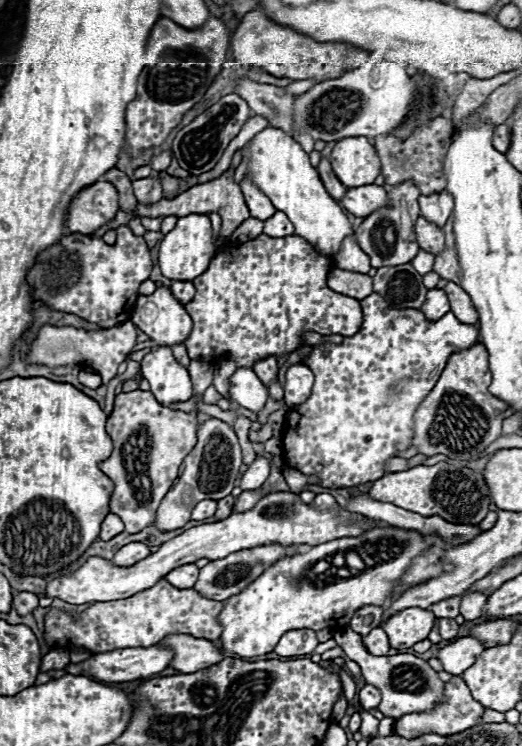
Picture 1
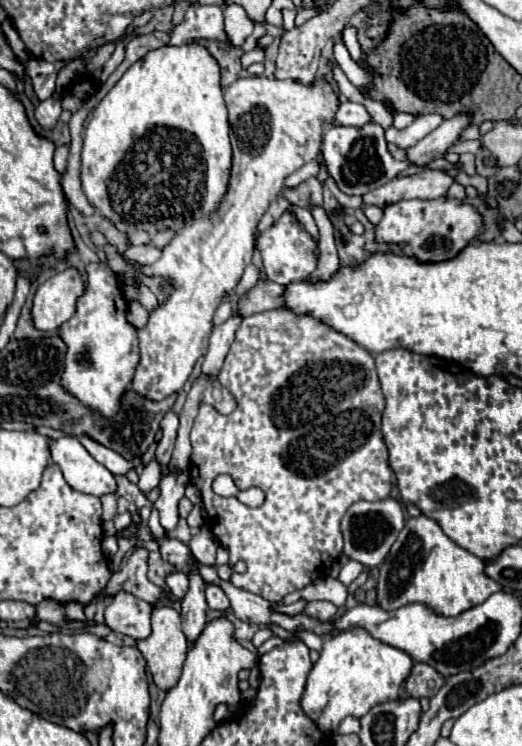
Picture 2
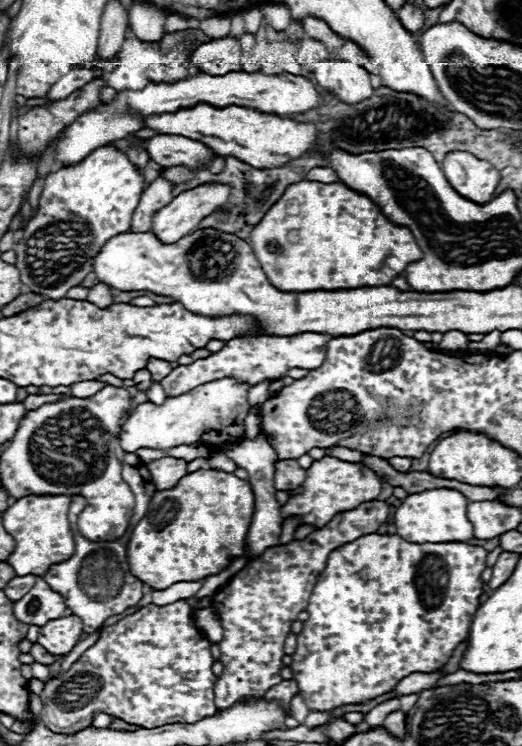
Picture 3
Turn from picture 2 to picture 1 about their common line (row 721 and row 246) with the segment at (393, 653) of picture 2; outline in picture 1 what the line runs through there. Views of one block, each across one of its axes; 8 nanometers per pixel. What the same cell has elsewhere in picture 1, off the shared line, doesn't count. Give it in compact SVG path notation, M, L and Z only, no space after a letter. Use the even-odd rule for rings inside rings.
M264 128L252 140L248 174L254 184L272 200L274 208L284 212L294 224L294 234L314 246L316 252L336 260L346 236L354 236L352 224L344 208L326 192L318 170L310 164L308 154L300 144L278 128Z

